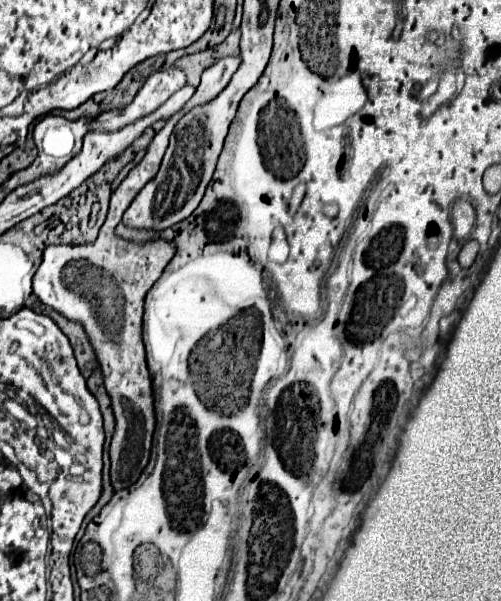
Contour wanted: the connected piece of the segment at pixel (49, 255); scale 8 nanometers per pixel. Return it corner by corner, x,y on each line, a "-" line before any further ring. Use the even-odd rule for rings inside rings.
226,56
216,60
202,72
202,82
196,88
194,96
176,116
172,116
172,120
166,121
160,132
156,132
140,164
136,164
122,180
122,184
112,192
110,210
106,222
100,228
98,238
92,244
48,246
42,254
42,264
34,274
34,294
40,298
40,302
52,306
68,320
80,322
86,328
90,344
94,346
98,362
102,366
106,392
112,398
112,408
116,416
116,432
110,444
110,482
114,492
132,486
150,458
156,416
152,378
146,366
146,350
142,339
144,299
146,292
160,278
160,274
176,254
176,246
164,238
154,238
144,244
138,244
116,236
114,228
120,224
124,210
130,206
130,200
150,178
156,176
160,160
168,146
168,138
180,116
190,112
194,106
206,104
214,96
218,96
226,88
238,66
240,56
-
118,370
122,370
122,406
118,406

